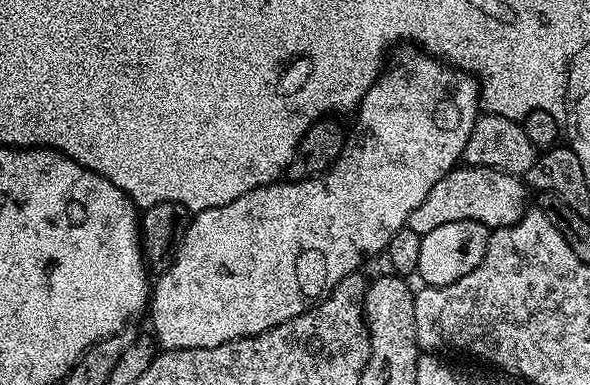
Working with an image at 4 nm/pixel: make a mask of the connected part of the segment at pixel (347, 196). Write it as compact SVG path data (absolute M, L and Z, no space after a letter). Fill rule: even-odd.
M405 49L409 50L395 55L393 63L391 63L391 58L387 69L377 75L377 81L363 96L361 105L355 111L357 123L354 124L353 130L351 126L348 131L345 146L337 158L337 163L326 170L324 174L320 174L318 178L308 178L298 182L288 180L271 182L267 186L260 186L239 196L239 200L231 200L231 204L223 204L219 208L210 210L199 210L192 215L181 246L173 258L173 263L158 277L161 279L158 282L154 281L151 286L151 301L147 307L147 314L153 317L151 334L156 345L162 351L215 348L219 344L227 344L231 340L262 334L303 312L307 312L322 298L328 298L329 293L345 277L358 273L362 269L360 266L368 260L369 254L377 254L380 250L382 253L388 247L391 236L395 236L395 232L406 229L411 212L415 212L415 208L419 208L419 204L423 204L423 200L427 200L427 192L431 192L431 188L435 184L439 184L439 180L443 180L443 176L450 174L462 161L467 148L467 140L471 136L471 128L477 123L479 117L479 83L477 79L472 74L467 74L464 70L457 69L456 66L450 66L448 62L438 60L420 49Z

